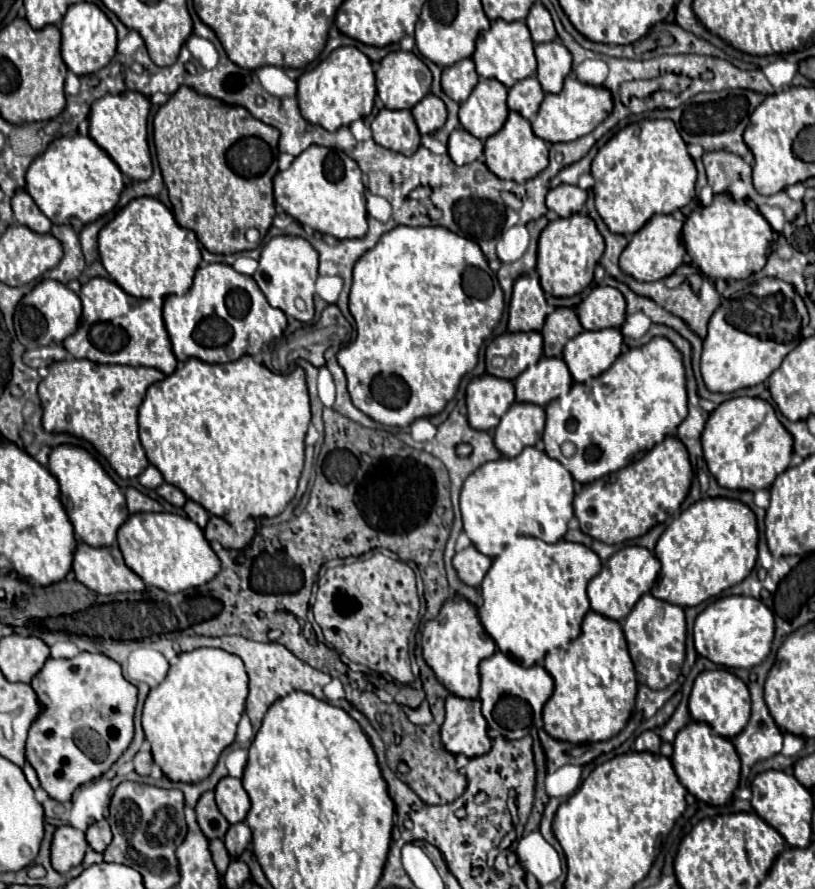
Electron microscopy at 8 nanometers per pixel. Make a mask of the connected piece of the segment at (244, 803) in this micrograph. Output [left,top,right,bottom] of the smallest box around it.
[215,777,251,823]

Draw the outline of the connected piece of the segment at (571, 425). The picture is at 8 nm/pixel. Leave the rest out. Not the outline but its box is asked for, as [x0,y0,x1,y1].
[545,337,687,483]

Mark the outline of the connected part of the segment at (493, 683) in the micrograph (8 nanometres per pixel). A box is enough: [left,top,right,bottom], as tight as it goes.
[479,651,553,739]

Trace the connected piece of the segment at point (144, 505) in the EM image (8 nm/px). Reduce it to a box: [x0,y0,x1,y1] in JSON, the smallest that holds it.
[125,487,163,513]

